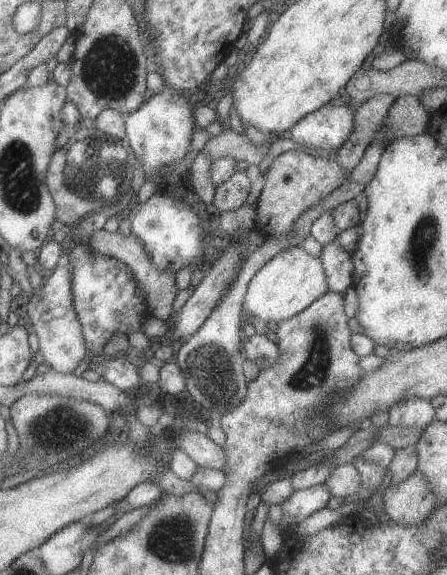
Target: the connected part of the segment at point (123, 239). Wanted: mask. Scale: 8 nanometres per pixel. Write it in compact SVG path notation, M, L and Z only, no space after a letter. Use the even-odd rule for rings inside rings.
M103 228L94 232L90 237L90 243L99 252L109 254L111 257L123 261L123 264L126 264L130 268L135 280L146 294L149 314L161 318L165 322L171 322L175 314L173 306L174 298L178 291L177 287L175 287L175 273L171 269L161 270L158 266L155 266L150 254L144 249L143 243L133 233L125 236L119 231L110 233Z

